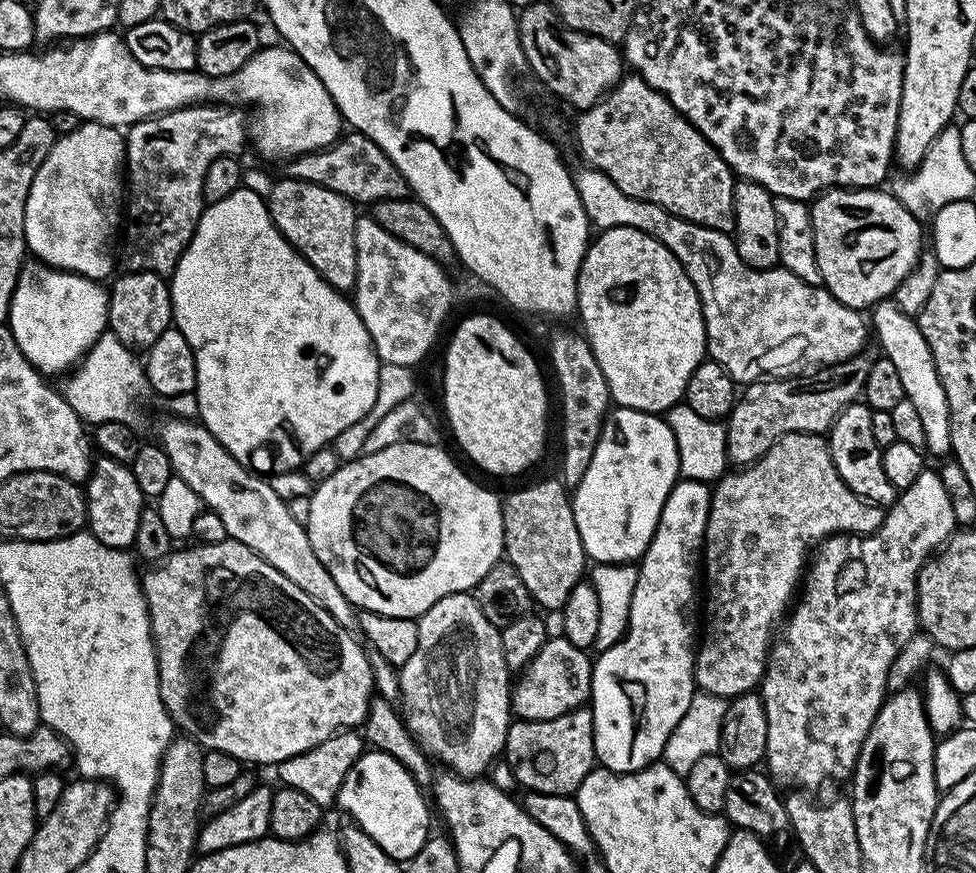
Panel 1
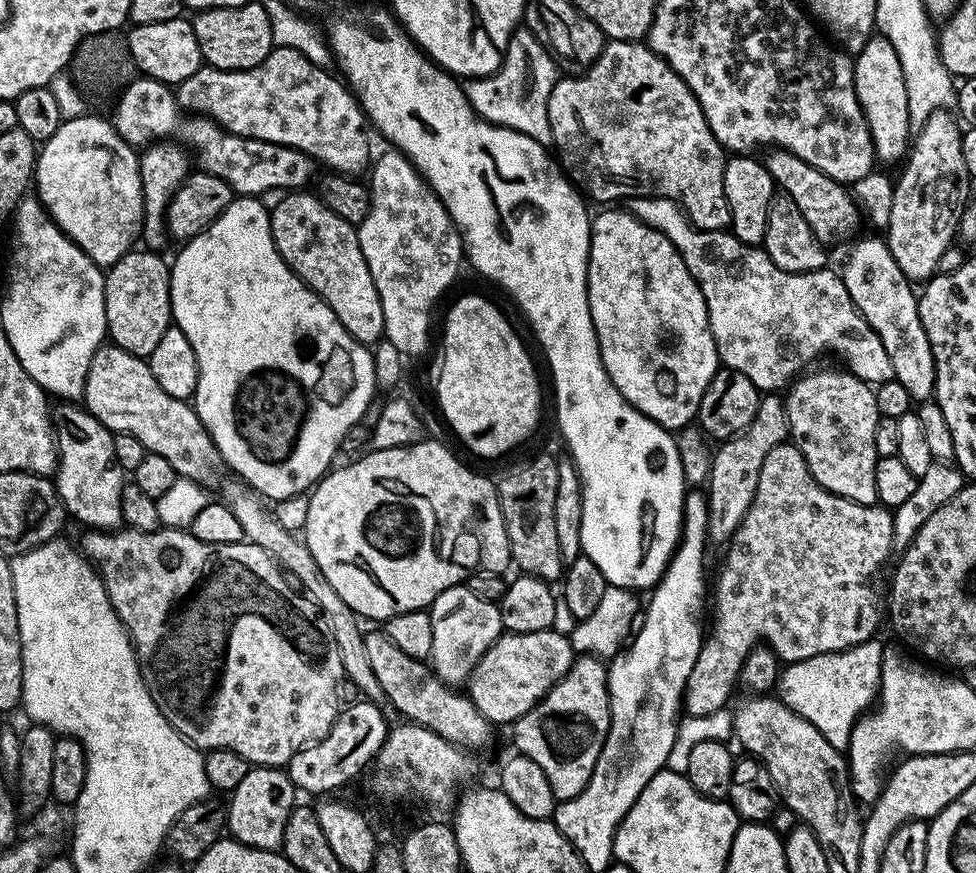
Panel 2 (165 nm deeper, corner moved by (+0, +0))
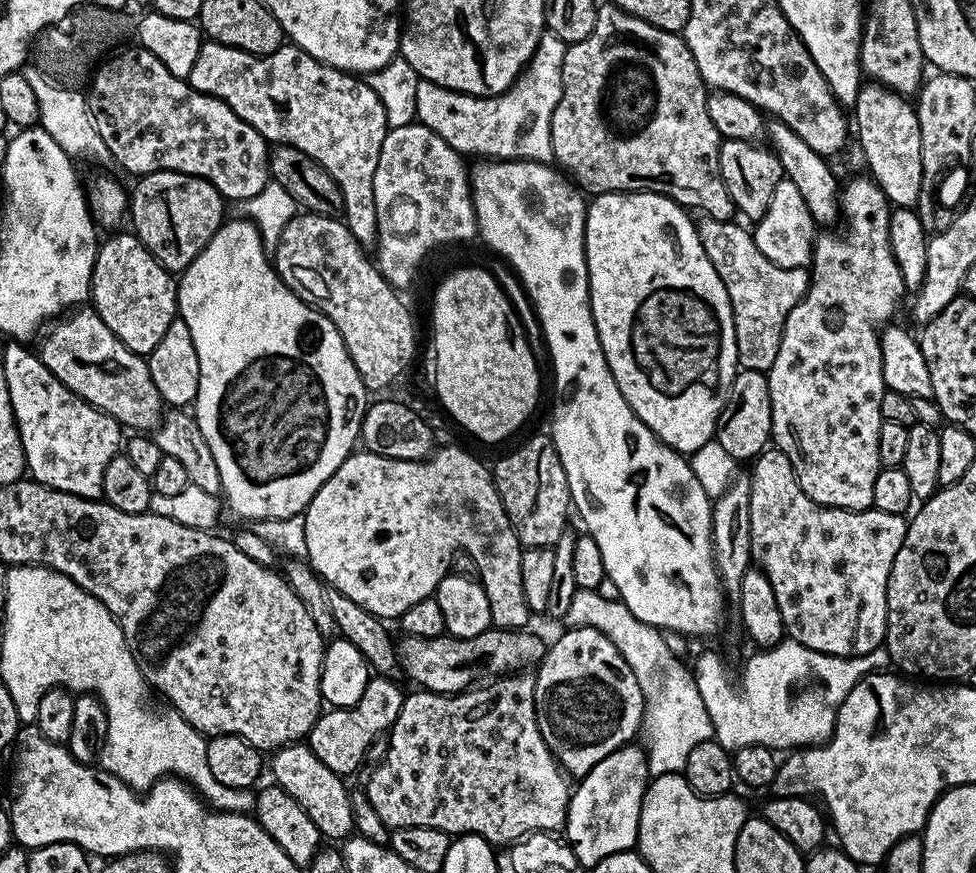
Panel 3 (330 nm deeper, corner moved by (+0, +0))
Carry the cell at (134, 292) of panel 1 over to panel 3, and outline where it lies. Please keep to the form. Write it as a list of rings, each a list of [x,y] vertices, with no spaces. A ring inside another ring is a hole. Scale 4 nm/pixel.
[[[125,230],[125,232],[120,232],[120,233],[119,232],[120,231],[117,231],[115,234],[112,234],[112,235],[117,234],[117,236],[110,237],[109,240],[105,242],[105,244],[103,241],[103,243],[101,243],[99,245],[99,247],[97,247],[97,249],[96,249],[96,261],[94,262],[94,270],[92,271],[92,291],[90,293],[90,304],[91,304],[91,307],[95,310],[95,312],[97,312],[97,314],[99,314],[99,316],[102,318],[102,322],[106,322],[106,326],[110,326],[110,330],[113,332],[113,334],[115,336],[117,336],[119,338],[119,340],[121,340],[123,342],[123,344],[126,345],[127,348],[130,349],[131,352],[146,358],[146,357],[148,357],[148,355],[150,355],[150,353],[152,353],[152,351],[154,350],[154,346],[158,346],[158,341],[161,340],[162,334],[166,334],[166,330],[168,329],[168,327],[170,327],[170,322],[172,320],[177,319],[177,316],[178,316],[178,309],[176,306],[177,281],[174,279],[173,273],[167,272],[165,270],[165,268],[163,268],[163,266],[161,266],[161,264],[159,262],[157,262],[157,260],[154,258],[154,254],[150,254],[150,250],[146,250],[146,246],[143,244],[143,242],[141,242],[140,239],[138,239],[138,237],[135,236],[135,234],[133,234],[131,231],[128,231],[128,230]]]

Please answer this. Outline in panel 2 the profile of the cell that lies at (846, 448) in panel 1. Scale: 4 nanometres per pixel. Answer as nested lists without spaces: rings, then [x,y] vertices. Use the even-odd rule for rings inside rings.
[[[809,371],[792,381],[783,397],[784,412],[788,415],[788,435],[791,444],[799,450],[802,458],[806,458],[810,474],[814,474],[814,478],[826,490],[859,504],[875,505],[877,499],[874,470],[878,457],[874,450],[874,426],[878,426],[881,417],[876,405],[876,394],[873,385],[860,380],[854,373],[839,371]]]

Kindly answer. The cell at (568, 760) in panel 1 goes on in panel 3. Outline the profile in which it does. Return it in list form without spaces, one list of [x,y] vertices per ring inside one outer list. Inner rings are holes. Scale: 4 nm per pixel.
[[[593,628],[564,630],[553,644],[547,645],[534,675],[538,730],[555,756],[556,763],[569,777],[583,778],[595,764],[602,762],[602,758],[637,739],[635,736],[638,736],[644,722],[646,689],[637,669],[631,668],[618,646],[614,646],[606,634]]]

